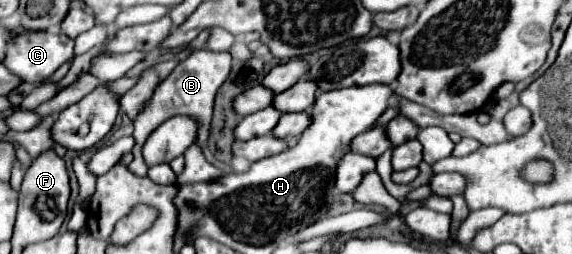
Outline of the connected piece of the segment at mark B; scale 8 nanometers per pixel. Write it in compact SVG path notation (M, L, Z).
M199 49L199 51L193 51L185 61L181 61L177 65L177 69L157 87L157 93L154 93L153 97L145 104L145 111L139 113L133 121L135 147L133 147L132 153L134 160L128 165L129 170L139 177L147 175L148 167L141 152L143 141L163 121L167 121L169 117L173 117L177 113L189 113L189 115L195 115L197 121L203 121L203 125L199 126L197 133L197 143L203 147L209 139L209 123L211 123L211 117L213 117L215 95L221 89L221 85L227 81L229 73L231 73L231 55L229 53L215 53L215 51L209 51L209 49Z

